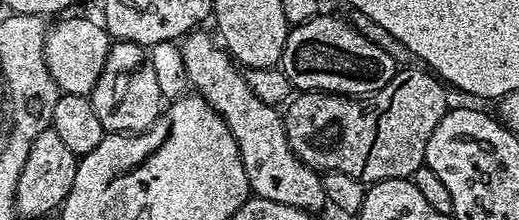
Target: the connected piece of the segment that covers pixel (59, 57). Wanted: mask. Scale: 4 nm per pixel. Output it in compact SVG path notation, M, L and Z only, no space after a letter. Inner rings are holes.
M67 16L59 20L55 25L46 29L43 38L43 49L45 50L45 62L49 66L49 74L53 74L53 82L57 82L60 93L77 94L78 96L90 97L93 86L105 66L105 58L109 54L113 40L108 35L107 29L98 19L86 20L83 16Z

